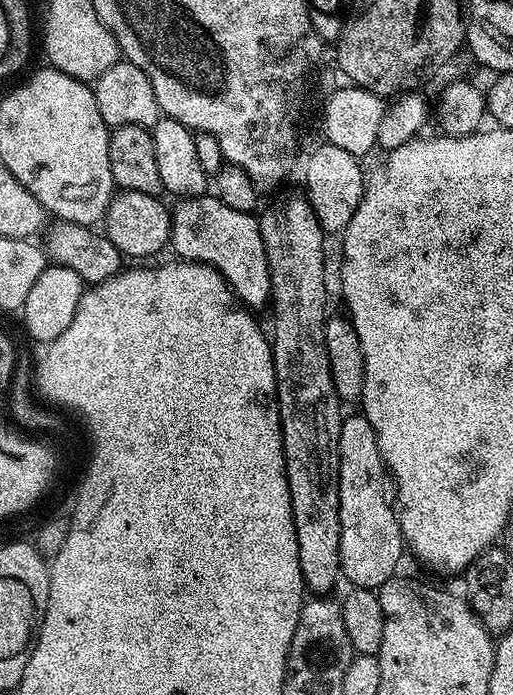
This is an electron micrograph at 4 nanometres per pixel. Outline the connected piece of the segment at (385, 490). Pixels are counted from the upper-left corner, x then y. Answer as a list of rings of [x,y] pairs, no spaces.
[[[363,414],[345,415],[340,421],[338,438],[340,473],[338,474],[338,494],[340,495],[340,570],[343,579],[354,588],[380,587],[397,575],[400,559],[406,556],[404,536],[400,533],[400,518],[394,507],[394,481],[384,465],[382,450],[378,450],[378,438],[374,426]]]

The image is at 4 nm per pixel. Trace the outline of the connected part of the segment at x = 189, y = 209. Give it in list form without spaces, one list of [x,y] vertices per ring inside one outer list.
[[[215,194],[189,196],[177,204],[180,205],[171,209],[171,251],[176,251],[179,259],[197,260],[218,269],[245,308],[257,310],[264,303],[267,305],[272,295],[272,271],[259,219],[251,212],[233,210]]]

